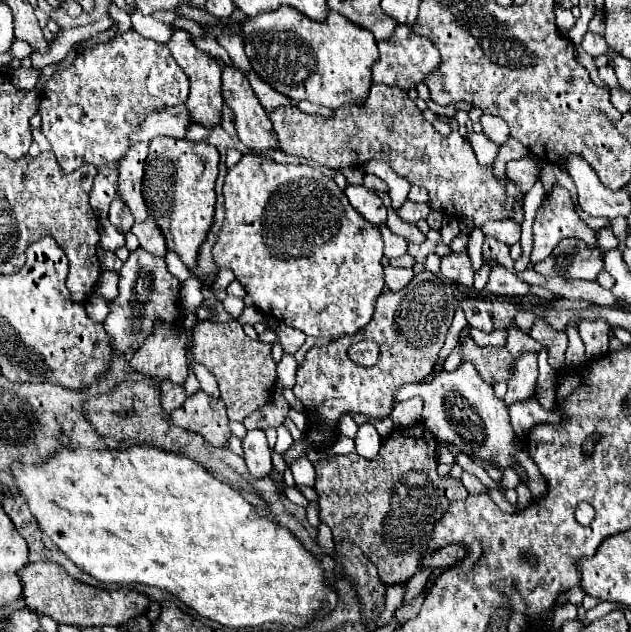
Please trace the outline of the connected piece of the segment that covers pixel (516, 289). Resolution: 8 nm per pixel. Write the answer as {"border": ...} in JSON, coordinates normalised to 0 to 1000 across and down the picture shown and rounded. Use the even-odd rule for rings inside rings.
{"border":[[[788,419],[778,426],[772,457],[784,467],[803,467],[803,470],[832,468],[840,460],[840,453],[819,441],[810,429],[803,429],[797,419]]]}

